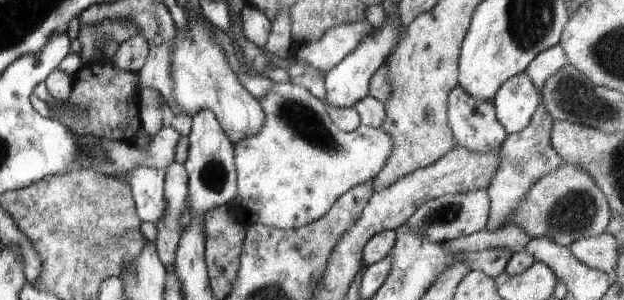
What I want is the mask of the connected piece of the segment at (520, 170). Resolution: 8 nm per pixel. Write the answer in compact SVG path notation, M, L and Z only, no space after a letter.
M541 102L531 122L524 129L506 136L500 150L501 164L486 188L490 200L490 213L485 224L487 230L498 231L501 227L507 226L506 220L511 213L514 214L523 197L529 194L531 185L564 164L560 154L551 144L550 132L553 123L552 116Z

